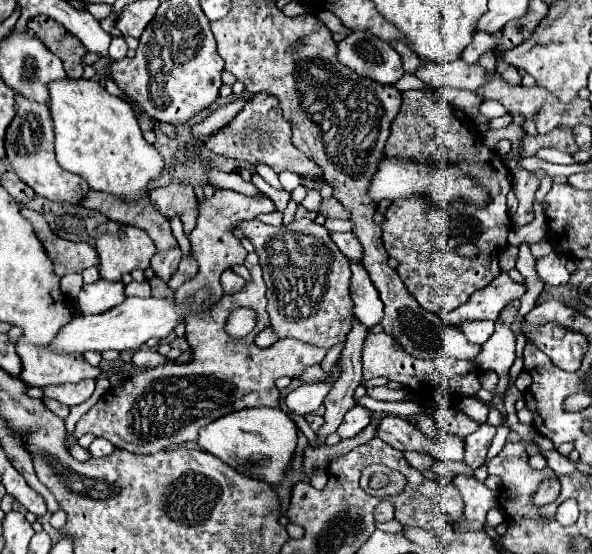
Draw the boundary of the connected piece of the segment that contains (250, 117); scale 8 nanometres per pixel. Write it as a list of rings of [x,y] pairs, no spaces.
[[[270,94],[252,96],[244,104],[240,114],[236,114],[236,118],[232,122],[228,122],[228,126],[224,126],[224,130],[218,130],[216,134],[212,134],[212,138],[204,138],[202,144],[208,150],[212,150],[214,154],[244,160],[248,164],[264,162],[270,168],[274,168],[274,172],[288,170],[298,176],[304,176],[304,174],[322,176],[320,166],[316,166],[310,158],[306,158],[300,150],[294,148],[294,144],[290,140],[290,124],[282,118],[282,110],[278,106],[278,100]]]

